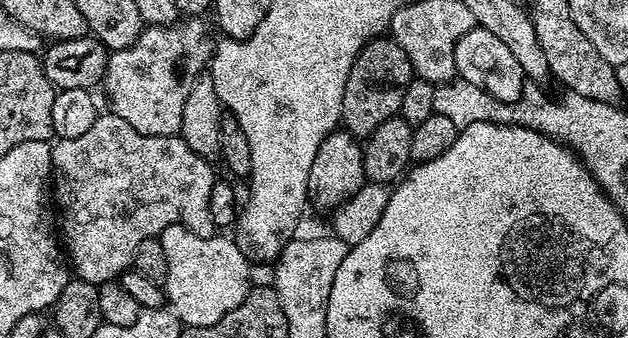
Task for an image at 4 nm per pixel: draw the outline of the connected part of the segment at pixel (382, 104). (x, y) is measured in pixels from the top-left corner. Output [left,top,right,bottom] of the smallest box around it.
[341,38,414,138]

